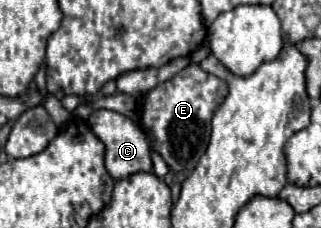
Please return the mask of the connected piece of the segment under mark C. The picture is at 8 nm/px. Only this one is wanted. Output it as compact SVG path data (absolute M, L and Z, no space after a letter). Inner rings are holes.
M96 110L90 118L88 118L90 130L94 132L96 138L102 140L102 144L106 146L104 152L104 164L108 174L114 180L120 178L128 178L136 172L152 172L152 158L150 158L150 146L146 140L146 134L140 130L140 126L136 122L132 122L128 116L118 114L114 110Z

